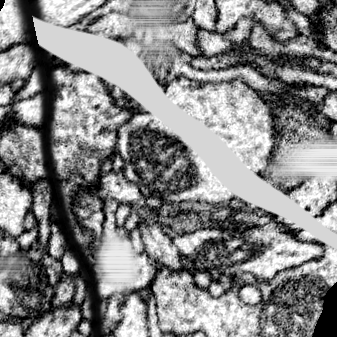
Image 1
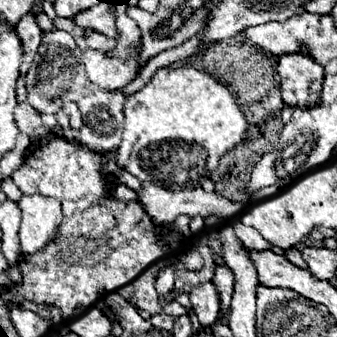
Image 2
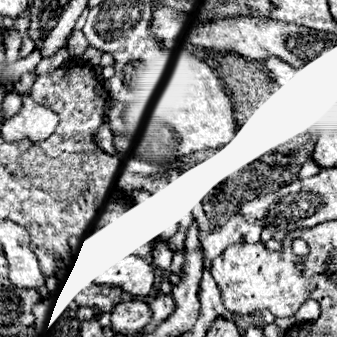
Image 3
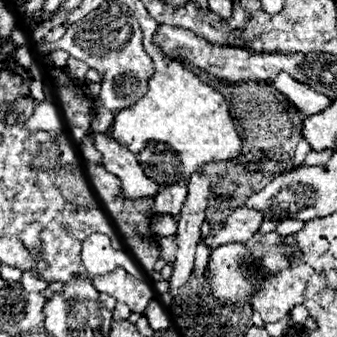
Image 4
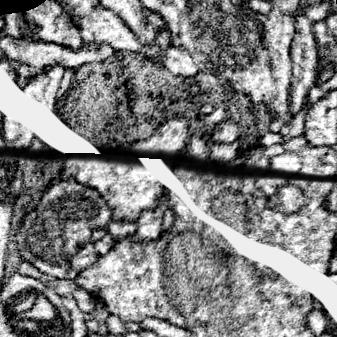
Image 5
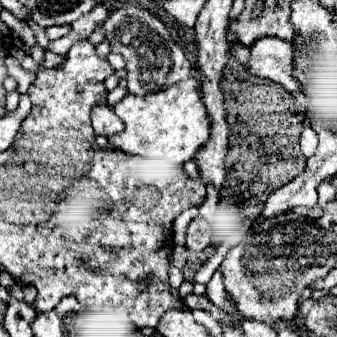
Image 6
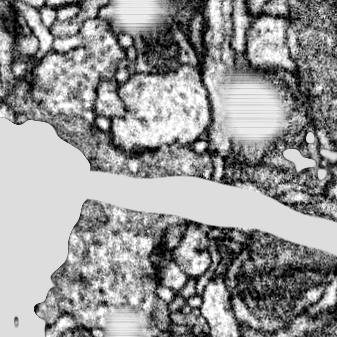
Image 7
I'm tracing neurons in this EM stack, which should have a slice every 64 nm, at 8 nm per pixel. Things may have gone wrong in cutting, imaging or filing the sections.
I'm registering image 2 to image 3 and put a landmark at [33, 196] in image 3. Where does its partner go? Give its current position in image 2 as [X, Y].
[84, 278]

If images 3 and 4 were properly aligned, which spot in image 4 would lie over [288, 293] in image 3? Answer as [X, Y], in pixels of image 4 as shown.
[276, 295]

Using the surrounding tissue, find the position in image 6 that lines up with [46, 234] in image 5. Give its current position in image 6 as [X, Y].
[136, 33]

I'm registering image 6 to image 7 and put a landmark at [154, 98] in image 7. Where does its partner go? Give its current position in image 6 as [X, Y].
[150, 115]

